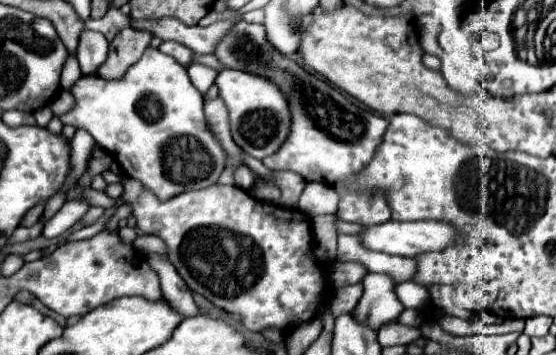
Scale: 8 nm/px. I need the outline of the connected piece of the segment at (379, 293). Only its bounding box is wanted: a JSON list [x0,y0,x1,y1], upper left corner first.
[352,273,404,329]

